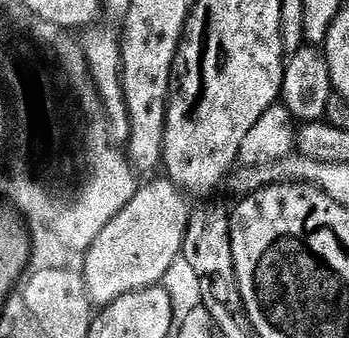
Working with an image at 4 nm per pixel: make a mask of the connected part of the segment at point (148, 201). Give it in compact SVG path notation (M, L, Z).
M160 176L154 182L138 185L135 196L117 213L95 236L93 243L89 245L88 250L84 251L85 266L83 273L85 283L89 289L89 298L98 307L104 308L110 306L119 296L127 292L136 290L145 290L148 286L156 286L164 283L165 273L173 266L173 261L180 259L183 254L185 244L185 231L189 229L189 219L191 209L185 201L186 195L178 188L176 184L170 182L168 177Z

